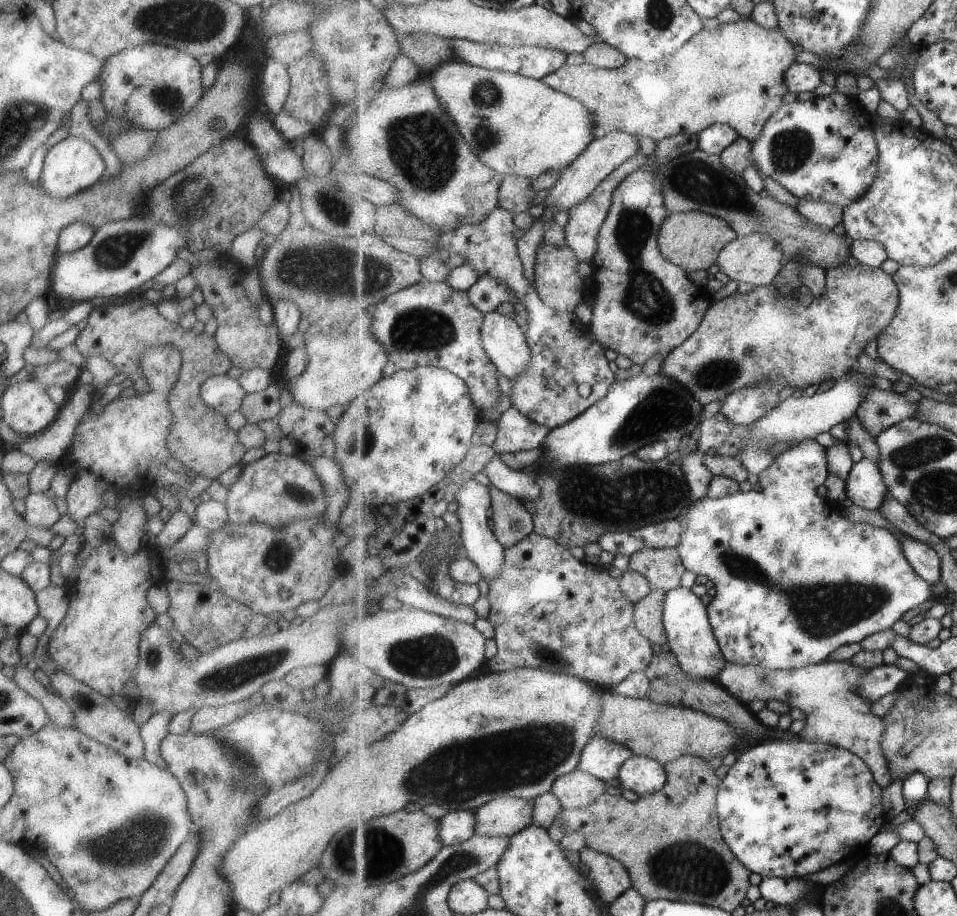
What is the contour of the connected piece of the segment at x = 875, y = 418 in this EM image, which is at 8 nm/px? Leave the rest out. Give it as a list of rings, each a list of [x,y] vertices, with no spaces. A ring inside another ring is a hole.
[[[871,387],[864,394],[864,401],[856,416],[871,435],[878,437],[890,426],[906,418],[918,418],[918,402],[907,402],[901,394]]]

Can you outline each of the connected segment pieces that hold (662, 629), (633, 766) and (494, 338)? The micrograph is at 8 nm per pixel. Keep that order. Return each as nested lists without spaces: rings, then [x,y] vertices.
[[[652,591],[635,605],[635,626],[639,632],[659,645],[668,642],[668,634],[664,623],[666,608],[666,591]]]
[[[634,754],[620,770],[621,787],[632,790],[639,796],[659,792],[667,781],[664,764],[643,755]]]
[[[498,310],[484,316],[482,343],[498,370],[509,380],[518,377],[530,362],[526,331]]]

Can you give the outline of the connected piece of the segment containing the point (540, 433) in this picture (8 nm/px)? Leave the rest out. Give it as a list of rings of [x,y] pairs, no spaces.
[[[512,406],[500,418],[493,447],[497,453],[539,449],[551,431],[548,426],[527,418]]]

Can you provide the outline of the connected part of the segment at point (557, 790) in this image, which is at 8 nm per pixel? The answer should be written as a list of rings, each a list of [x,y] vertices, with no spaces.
[[[577,767],[558,778],[551,791],[559,798],[563,809],[582,809],[593,804],[605,790],[604,780]]]

